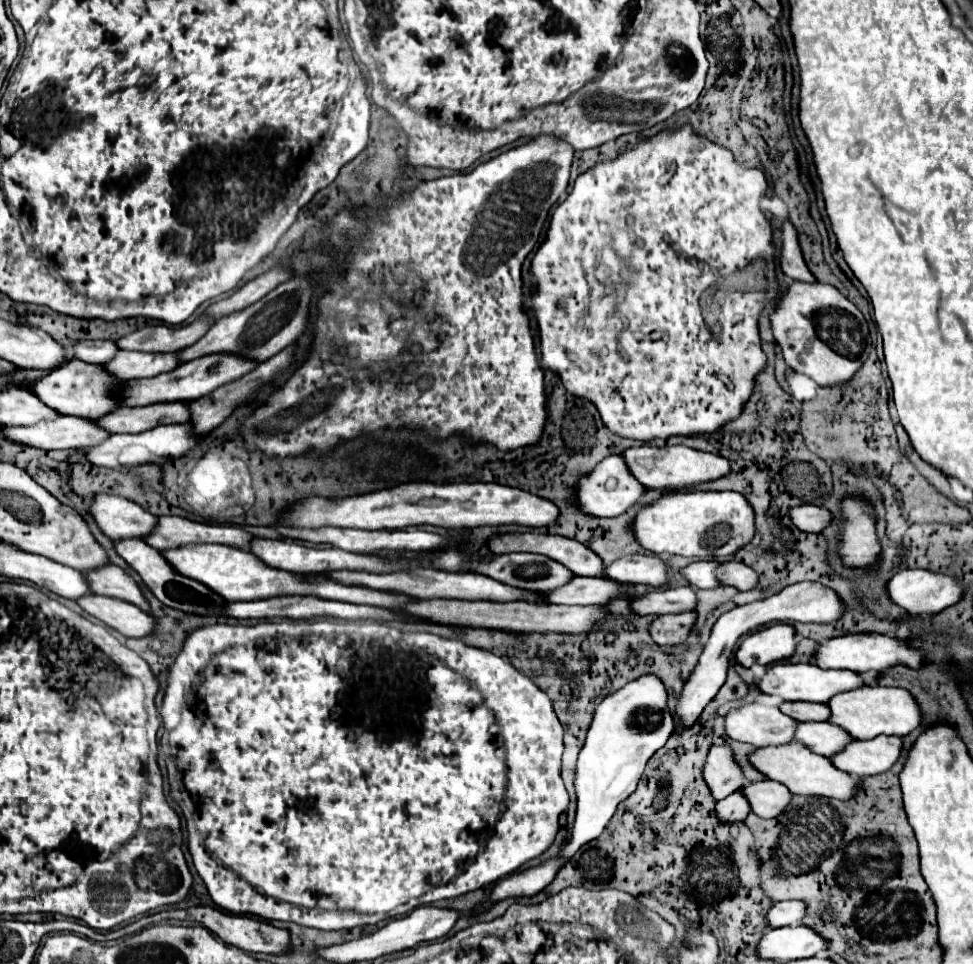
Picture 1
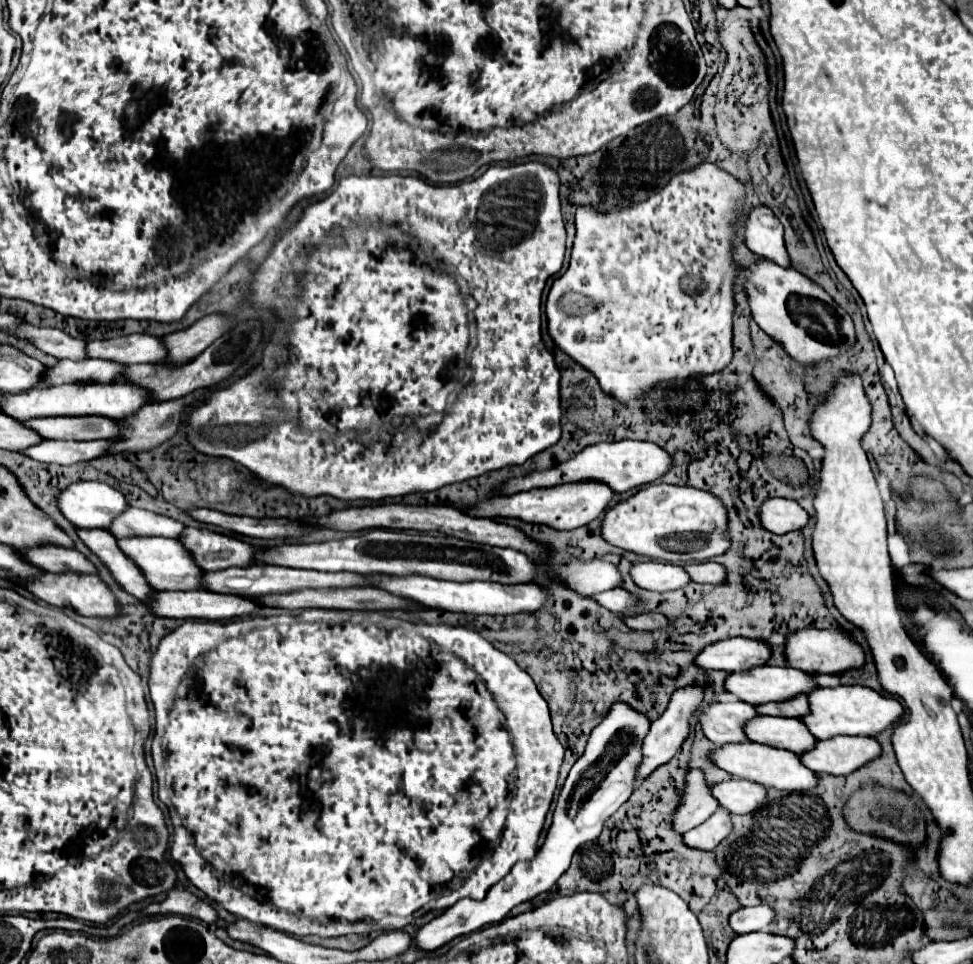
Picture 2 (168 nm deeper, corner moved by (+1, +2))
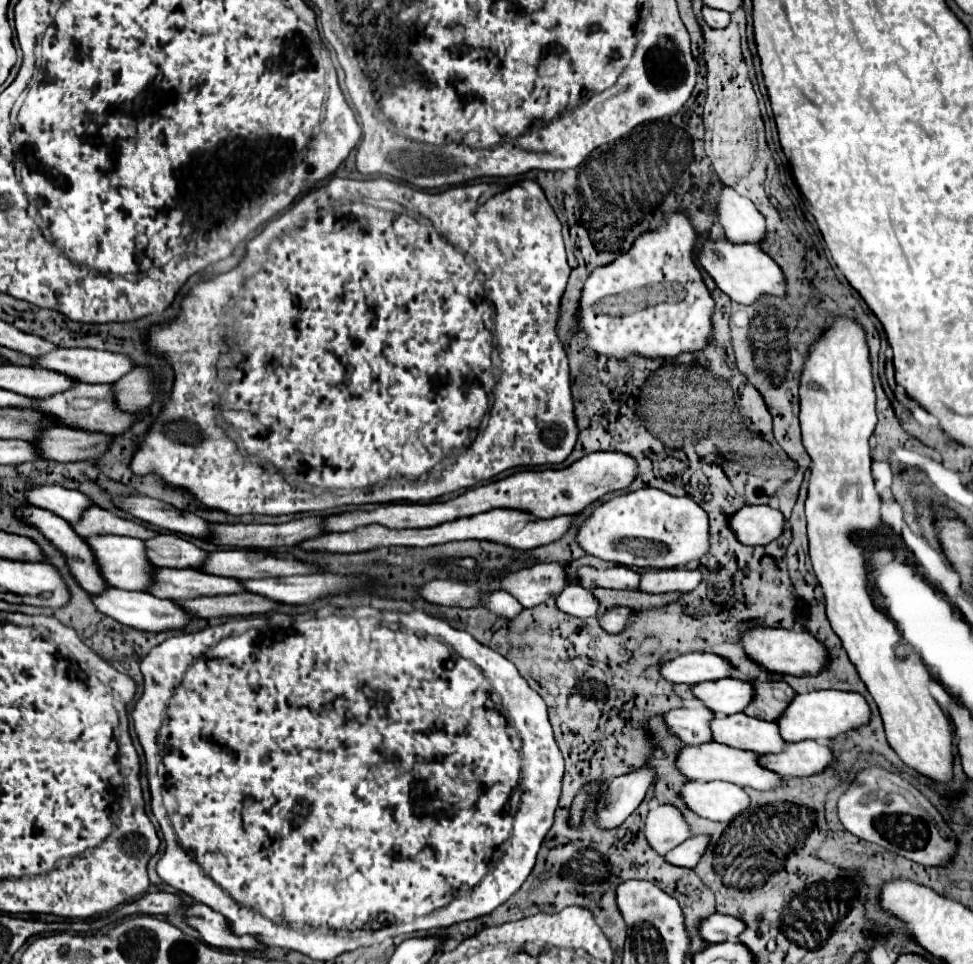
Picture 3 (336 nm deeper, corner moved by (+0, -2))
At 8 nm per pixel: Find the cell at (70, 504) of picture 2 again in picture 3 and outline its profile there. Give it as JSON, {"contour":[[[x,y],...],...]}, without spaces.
{"contour":[[[60,486],[30,488],[28,502],[64,518],[70,524],[76,524],[76,520],[80,520],[80,516],[84,514],[84,508],[94,506],[92,500],[88,500],[88,496],[84,496],[82,492],[60,488]]]}

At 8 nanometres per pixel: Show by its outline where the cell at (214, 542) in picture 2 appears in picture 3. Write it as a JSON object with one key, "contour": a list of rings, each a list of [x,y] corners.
{"contour":[[[160,534],[146,542],[148,560],[160,568],[194,568],[200,570],[208,552],[194,546],[178,534]]]}

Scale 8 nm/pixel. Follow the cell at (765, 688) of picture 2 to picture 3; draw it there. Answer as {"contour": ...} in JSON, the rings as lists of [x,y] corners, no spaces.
{"contour":[[[722,678],[714,682],[702,682],[694,686],[694,696],[718,716],[738,714],[744,712],[748,700],[752,700],[752,680]]]}

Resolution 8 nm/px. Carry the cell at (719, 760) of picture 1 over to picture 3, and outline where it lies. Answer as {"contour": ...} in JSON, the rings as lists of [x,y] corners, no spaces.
{"contour":[[[658,802],[652,804],[646,818],[646,840],[658,854],[664,856],[690,836],[692,830],[688,828],[688,822],[684,820],[684,816],[680,816],[680,810],[676,806]]]}

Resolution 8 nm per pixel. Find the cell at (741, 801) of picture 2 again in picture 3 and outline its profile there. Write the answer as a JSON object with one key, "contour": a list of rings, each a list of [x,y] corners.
{"contour":[[[688,782],[680,794],[698,816],[710,820],[730,822],[748,808],[744,788],[728,782]]]}

